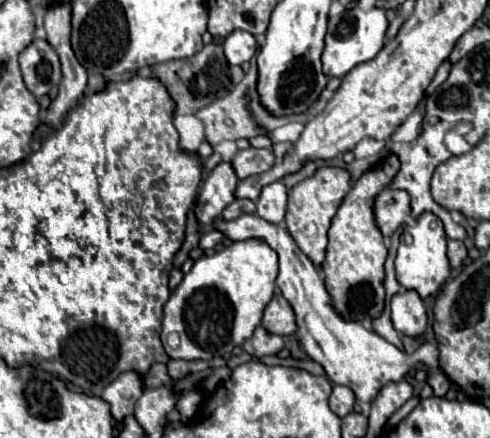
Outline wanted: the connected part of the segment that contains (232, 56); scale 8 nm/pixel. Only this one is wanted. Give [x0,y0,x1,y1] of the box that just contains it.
[224,29,256,65]

